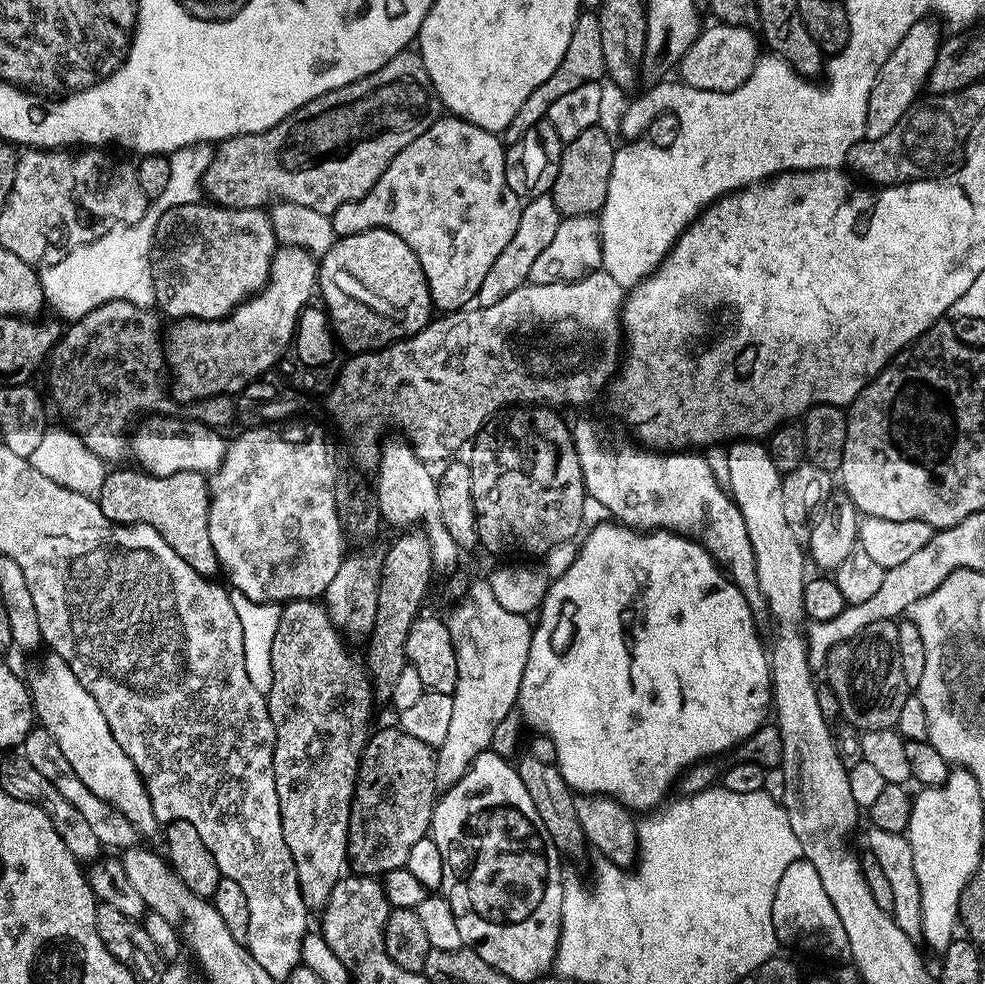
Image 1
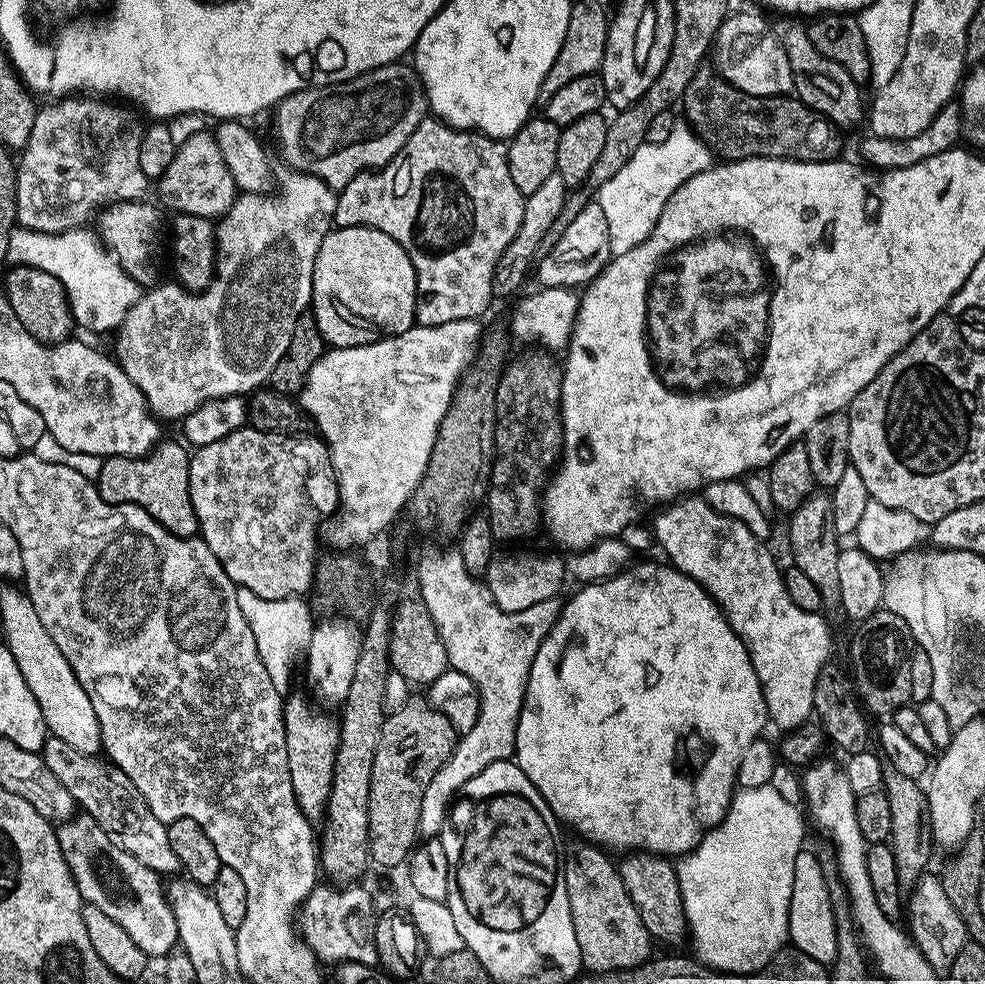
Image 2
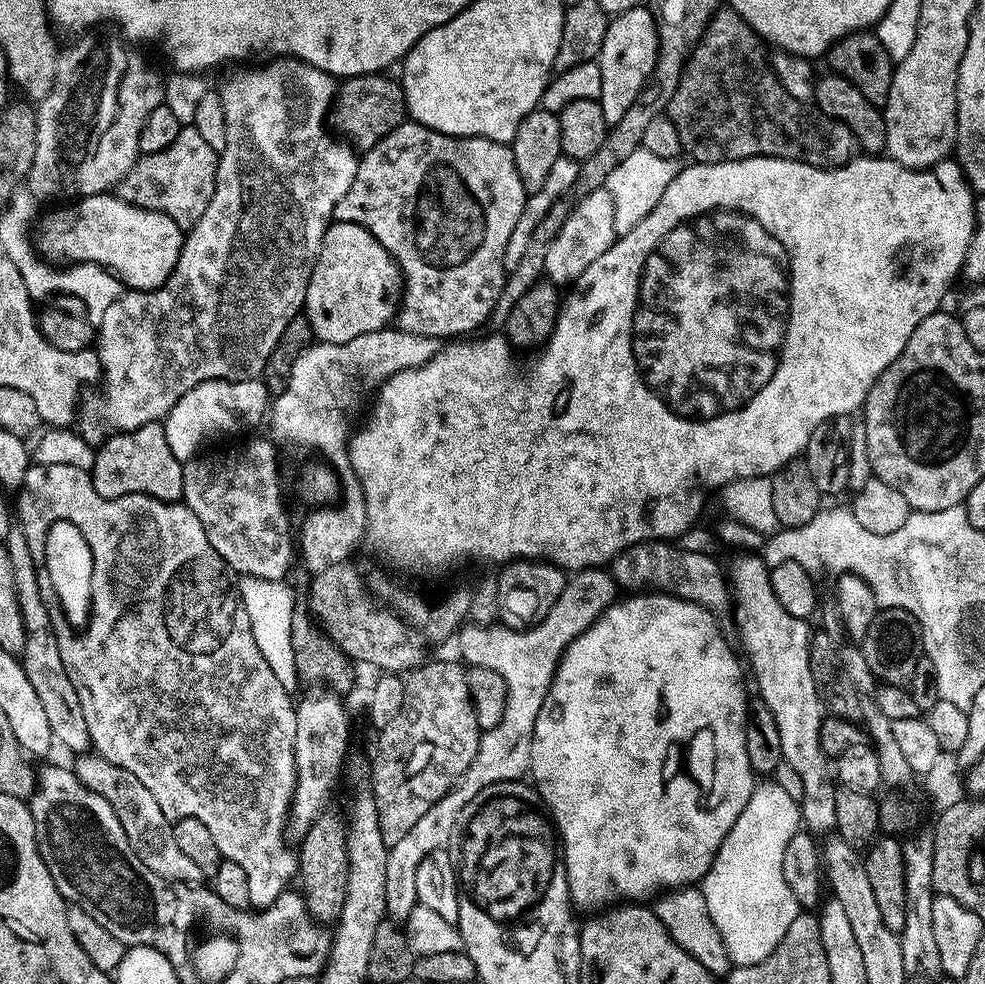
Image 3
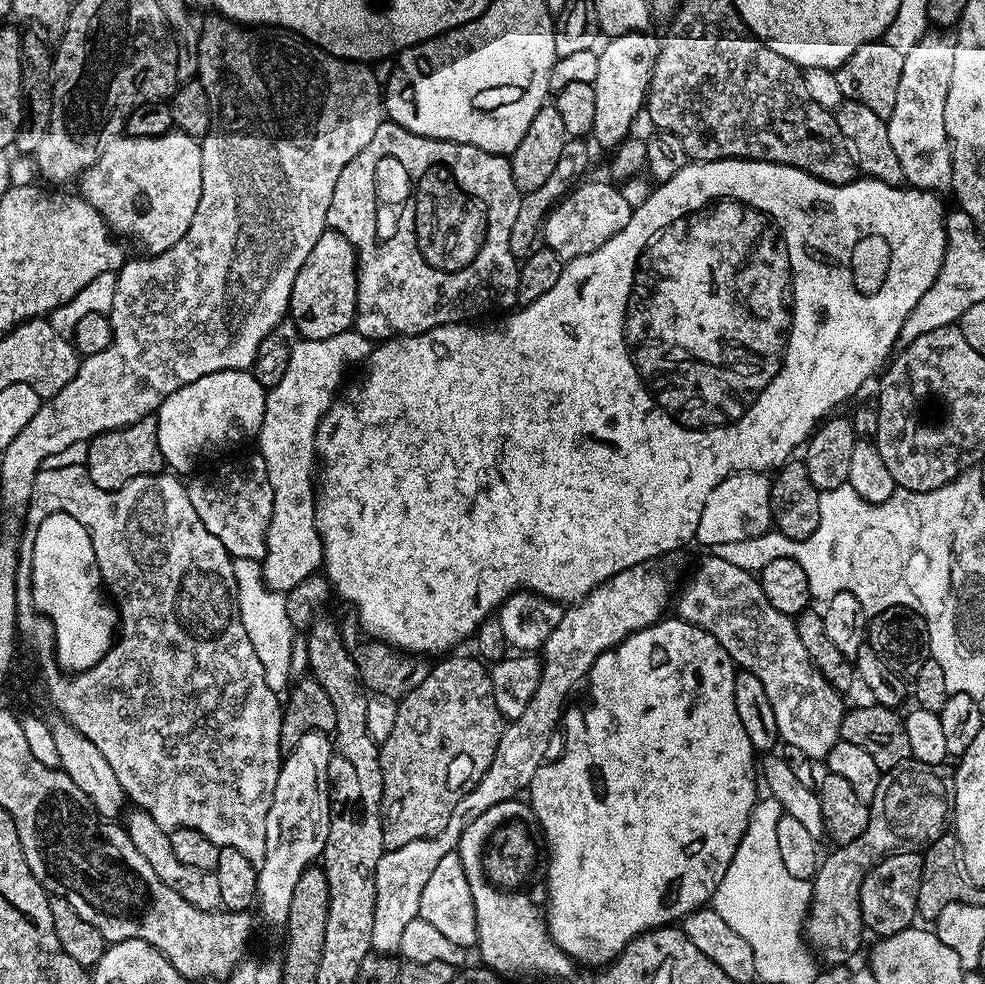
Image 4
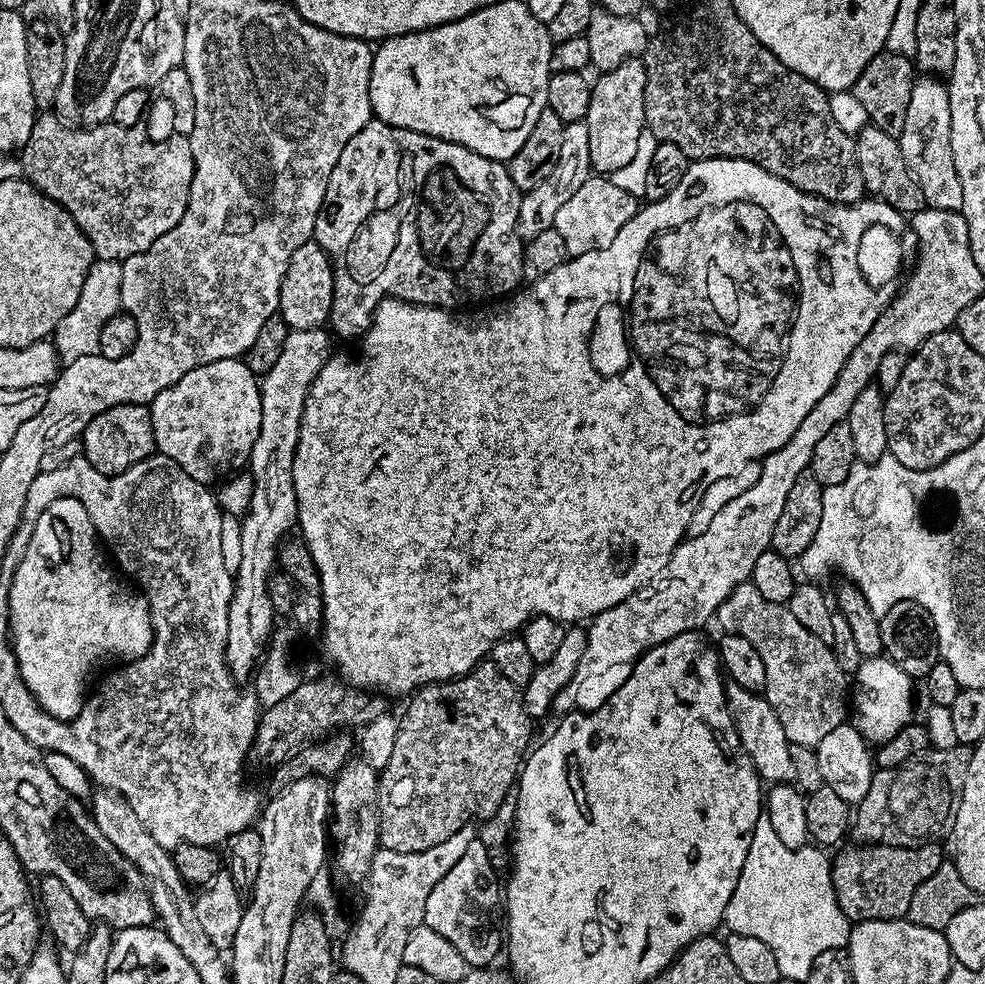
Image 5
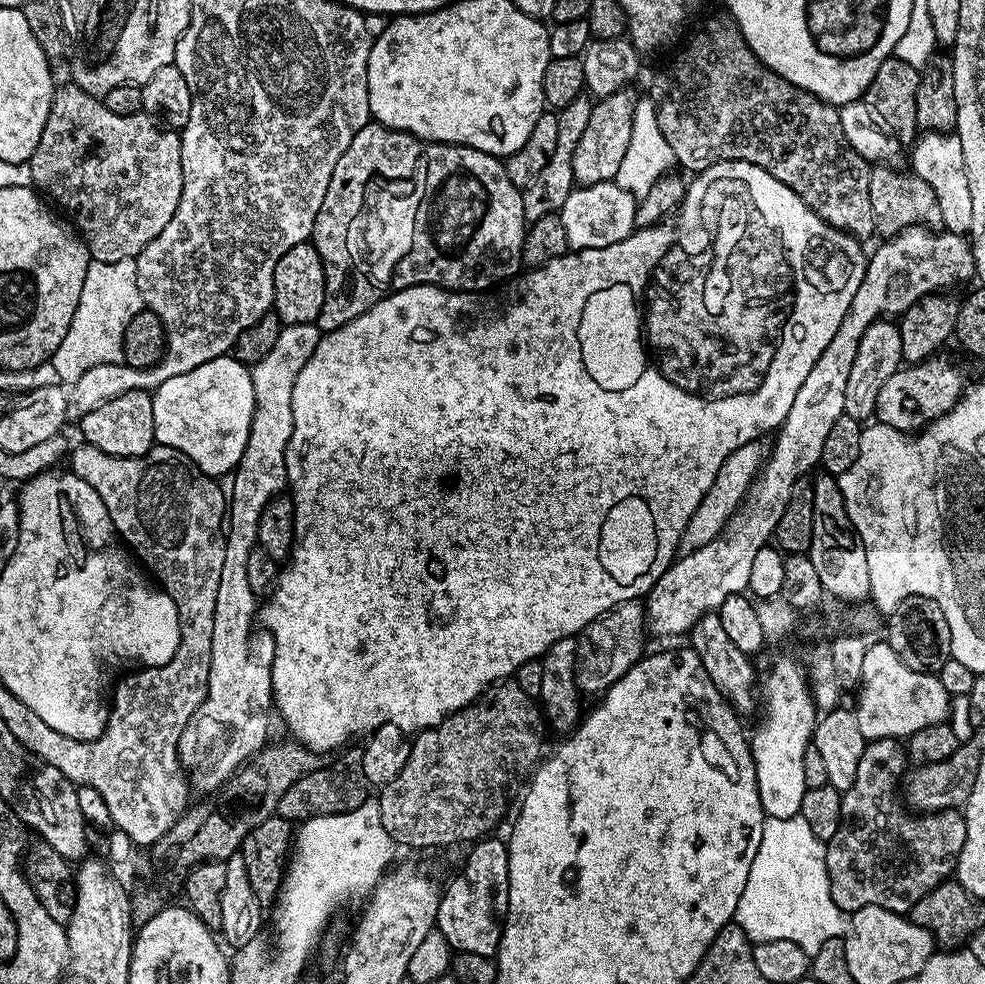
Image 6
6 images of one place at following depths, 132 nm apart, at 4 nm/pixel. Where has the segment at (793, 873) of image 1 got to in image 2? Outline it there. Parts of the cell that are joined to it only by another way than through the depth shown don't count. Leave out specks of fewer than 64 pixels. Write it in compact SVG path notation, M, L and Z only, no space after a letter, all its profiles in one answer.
M801 850L794 858L794 890L790 890L790 914L788 915L788 939L791 947L814 958L814 962L828 966L836 959L836 910L828 894L824 871L817 853Z

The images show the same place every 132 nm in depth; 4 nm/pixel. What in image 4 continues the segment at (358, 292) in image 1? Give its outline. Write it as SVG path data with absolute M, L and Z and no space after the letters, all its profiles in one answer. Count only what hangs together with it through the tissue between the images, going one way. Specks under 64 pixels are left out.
M325 230L322 238L314 242L314 250L302 262L298 278L294 278L294 290L290 290L288 316L306 340L334 338L334 334L349 331L356 322L356 251L342 234Z

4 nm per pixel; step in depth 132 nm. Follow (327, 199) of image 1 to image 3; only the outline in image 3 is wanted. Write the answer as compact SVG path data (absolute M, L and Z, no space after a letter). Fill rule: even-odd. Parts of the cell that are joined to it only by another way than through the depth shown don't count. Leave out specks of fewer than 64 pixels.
M388 74L347 77L339 85L330 109L331 127L336 127L335 131L357 150L374 147L379 140L386 138L386 134L390 134L390 130L405 123L405 120L403 83L399 79L391 80ZM191 126L181 127L178 138L166 146L166 150L158 150L158 154L143 154L134 162L134 166L127 172L118 185L118 195L126 202L146 210L158 210L170 218L183 230L192 228L206 214L206 206L210 206L210 198L214 198L216 185L216 162L218 153L207 144L198 134L198 130Z

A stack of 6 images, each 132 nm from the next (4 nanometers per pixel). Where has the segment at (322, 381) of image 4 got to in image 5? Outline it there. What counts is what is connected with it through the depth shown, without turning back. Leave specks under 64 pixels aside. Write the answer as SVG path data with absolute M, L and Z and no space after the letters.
M324 328L289 331L278 362L274 362L274 366L259 381L262 426L250 457L253 496L240 521L242 562L234 575L239 580L268 580L278 564L280 541L291 533L288 532L291 528L293 531L297 527L298 506L292 477L294 450L298 446L308 391L324 363L330 359L332 343L333 337Z

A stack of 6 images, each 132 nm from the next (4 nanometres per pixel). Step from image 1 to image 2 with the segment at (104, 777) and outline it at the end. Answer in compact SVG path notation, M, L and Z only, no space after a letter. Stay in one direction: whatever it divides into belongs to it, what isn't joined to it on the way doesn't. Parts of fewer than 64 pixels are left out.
M58 651L14 652L14 662L18 662L18 670L22 670L22 678L26 678L26 686L30 686L30 694L34 694L38 710L42 710L49 733L74 746L74 750L82 750L82 754L96 756L102 748L98 714L94 714L94 706L86 690L82 690L70 662Z

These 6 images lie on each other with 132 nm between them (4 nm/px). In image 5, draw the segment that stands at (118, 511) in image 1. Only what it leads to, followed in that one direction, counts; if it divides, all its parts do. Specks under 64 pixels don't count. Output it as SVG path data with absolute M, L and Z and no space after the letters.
M119 404L102 410L102 414L95 416L84 427L82 439L82 455L90 462L90 466L107 476L116 476L134 466L134 462L142 462L156 452L151 407L148 404Z

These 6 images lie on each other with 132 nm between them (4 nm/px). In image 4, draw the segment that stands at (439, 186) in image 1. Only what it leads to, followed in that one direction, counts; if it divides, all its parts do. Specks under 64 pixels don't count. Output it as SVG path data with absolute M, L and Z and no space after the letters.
M391 122L380 124L378 130L374 130L374 138L370 138L369 144L351 162L342 166L342 174L338 174L338 186L334 186L334 198L330 198L328 211L328 228L346 237L356 251L358 302L354 330L368 340L383 342L397 336L422 334L443 324L472 322L484 318L480 316L486 315L488 311L499 313L501 310L515 309L518 304L516 295L520 269L518 257L510 250L510 230L514 226L514 218L518 218L521 195L518 186L514 186L512 161L507 155L449 140L431 140Z

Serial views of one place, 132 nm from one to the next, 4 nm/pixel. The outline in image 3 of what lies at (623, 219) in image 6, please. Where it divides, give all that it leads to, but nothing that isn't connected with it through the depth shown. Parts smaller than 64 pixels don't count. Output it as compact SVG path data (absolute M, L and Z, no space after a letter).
M607 187L579 197L562 230L558 230L558 238L554 238L554 242L550 242L550 250L546 250L544 276L557 286L571 285L584 273L586 266L594 262L594 258L602 258L602 254L610 250L617 238L618 233L614 226L614 198L610 198Z

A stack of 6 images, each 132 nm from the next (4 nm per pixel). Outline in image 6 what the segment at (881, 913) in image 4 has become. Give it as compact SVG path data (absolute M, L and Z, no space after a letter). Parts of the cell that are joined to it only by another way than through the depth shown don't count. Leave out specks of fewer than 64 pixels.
M899 739L867 741L862 759L858 762L858 778L854 778L854 786L850 786L850 790L842 793L842 822L838 826L838 834L827 841L826 870L830 878L830 894L845 914L862 910L862 906L882 906L891 912L908 914L920 898L925 898L926 894L955 873L962 846L966 842L963 811L927 814L909 814L905 811L898 799L898 781L906 772L904 764L906 748Z

